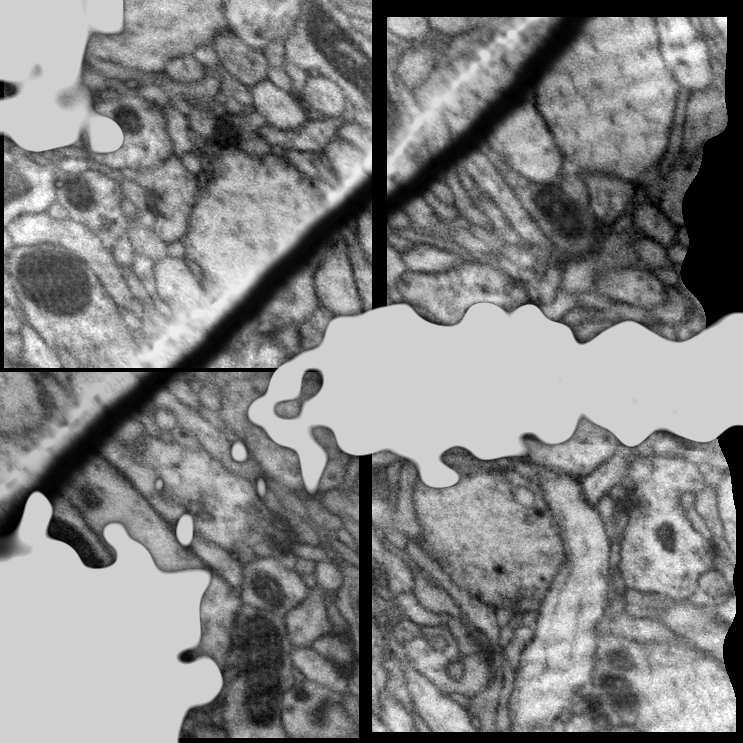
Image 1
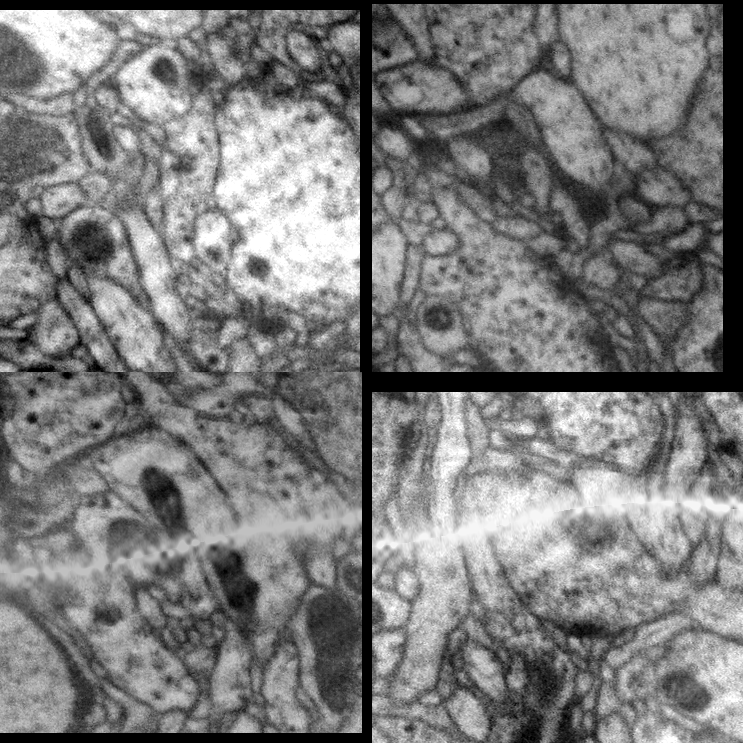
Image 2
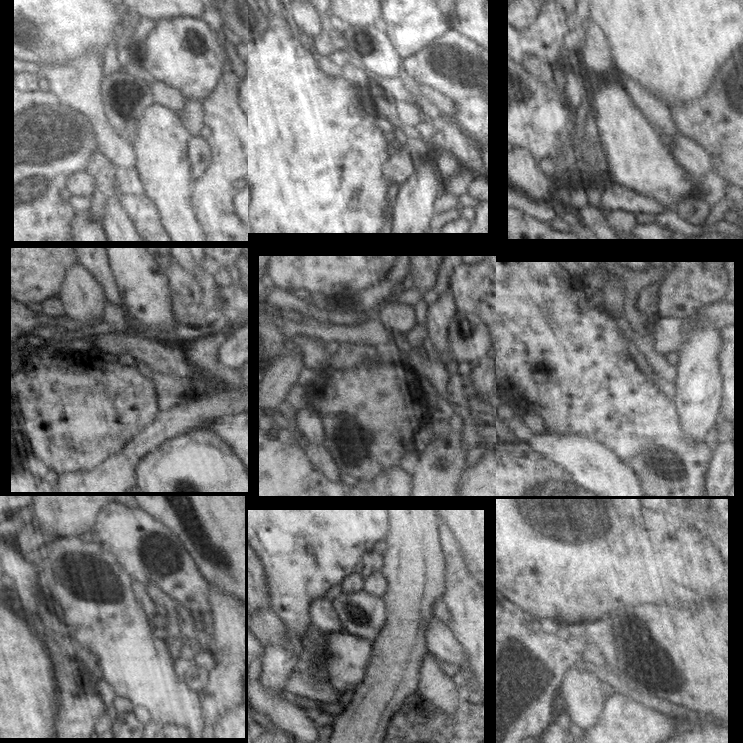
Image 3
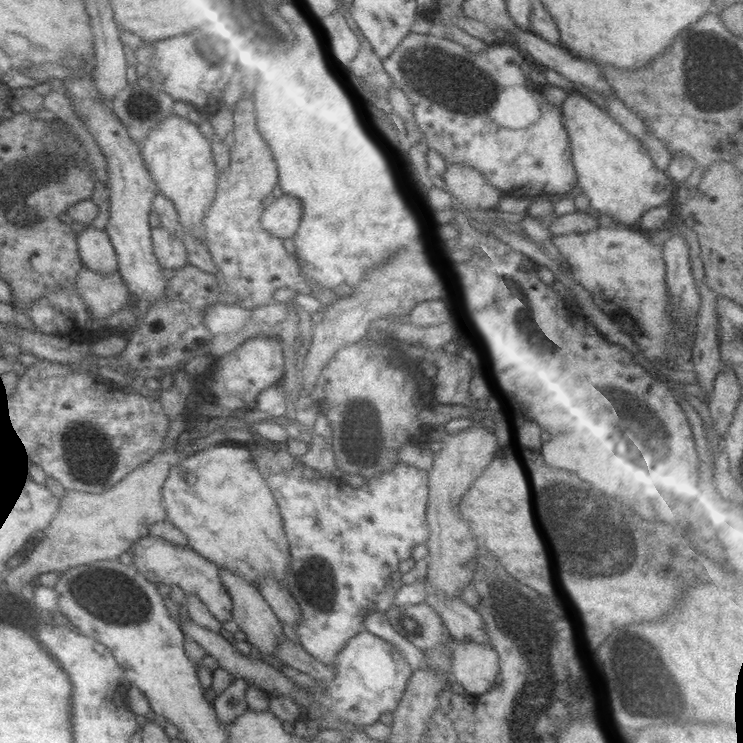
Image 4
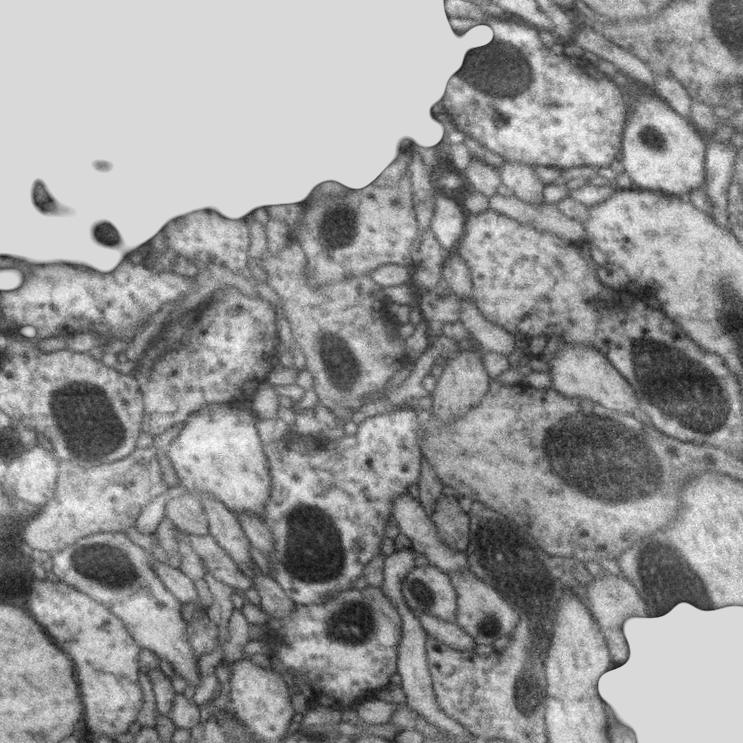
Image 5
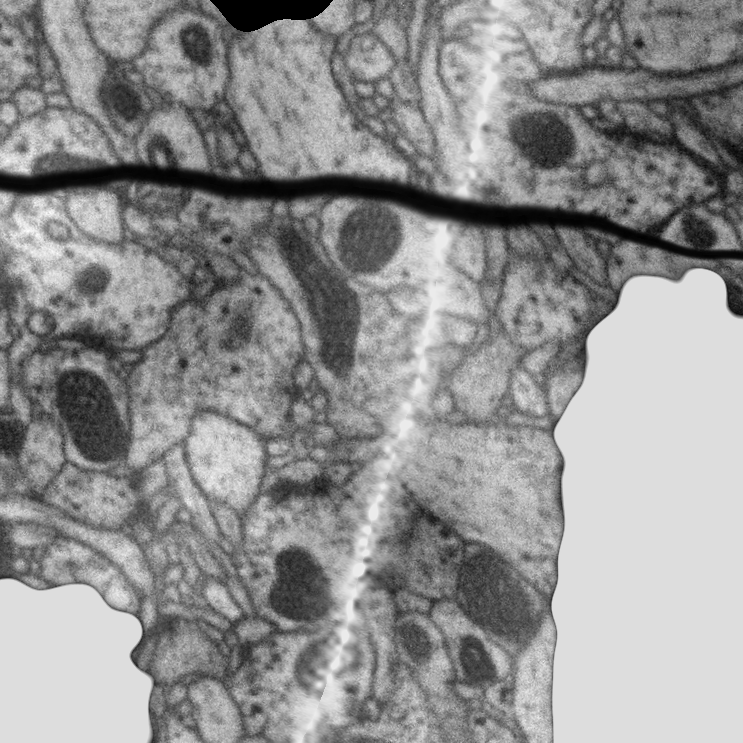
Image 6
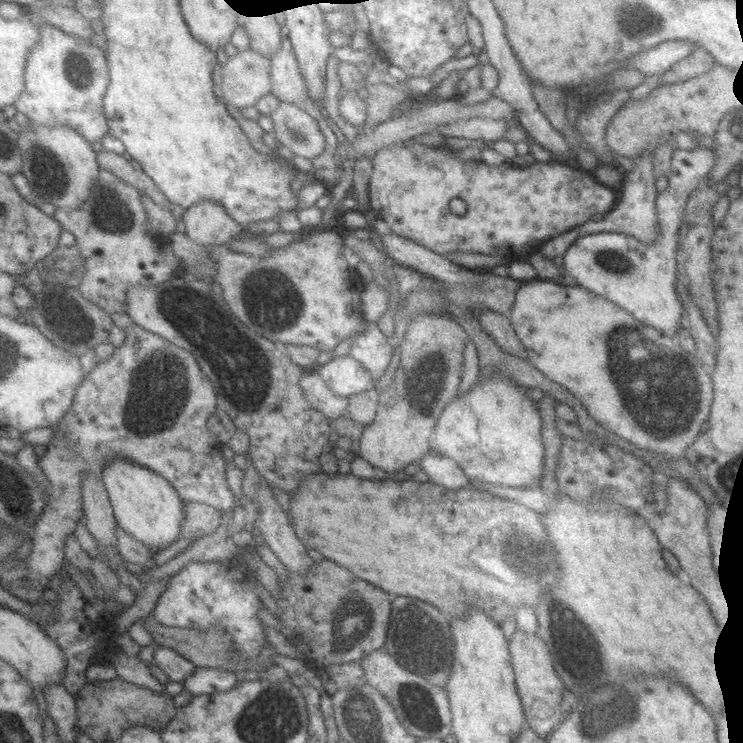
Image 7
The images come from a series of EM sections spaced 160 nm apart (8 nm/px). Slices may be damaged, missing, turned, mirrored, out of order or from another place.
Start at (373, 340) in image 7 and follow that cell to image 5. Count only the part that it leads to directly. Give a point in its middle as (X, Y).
(449, 220)

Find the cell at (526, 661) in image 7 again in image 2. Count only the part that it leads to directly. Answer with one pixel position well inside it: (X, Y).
(611, 734)

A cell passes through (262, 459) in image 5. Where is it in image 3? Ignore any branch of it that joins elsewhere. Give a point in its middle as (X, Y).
(195, 479)

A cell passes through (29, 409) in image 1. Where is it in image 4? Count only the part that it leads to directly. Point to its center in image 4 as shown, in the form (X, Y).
(104, 296)

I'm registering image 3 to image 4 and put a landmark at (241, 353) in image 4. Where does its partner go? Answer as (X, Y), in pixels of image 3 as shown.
(221, 332)

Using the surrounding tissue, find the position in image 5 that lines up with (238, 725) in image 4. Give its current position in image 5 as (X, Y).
(250, 693)

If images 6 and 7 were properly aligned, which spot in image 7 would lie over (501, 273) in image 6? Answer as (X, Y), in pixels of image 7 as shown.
(403, 348)

